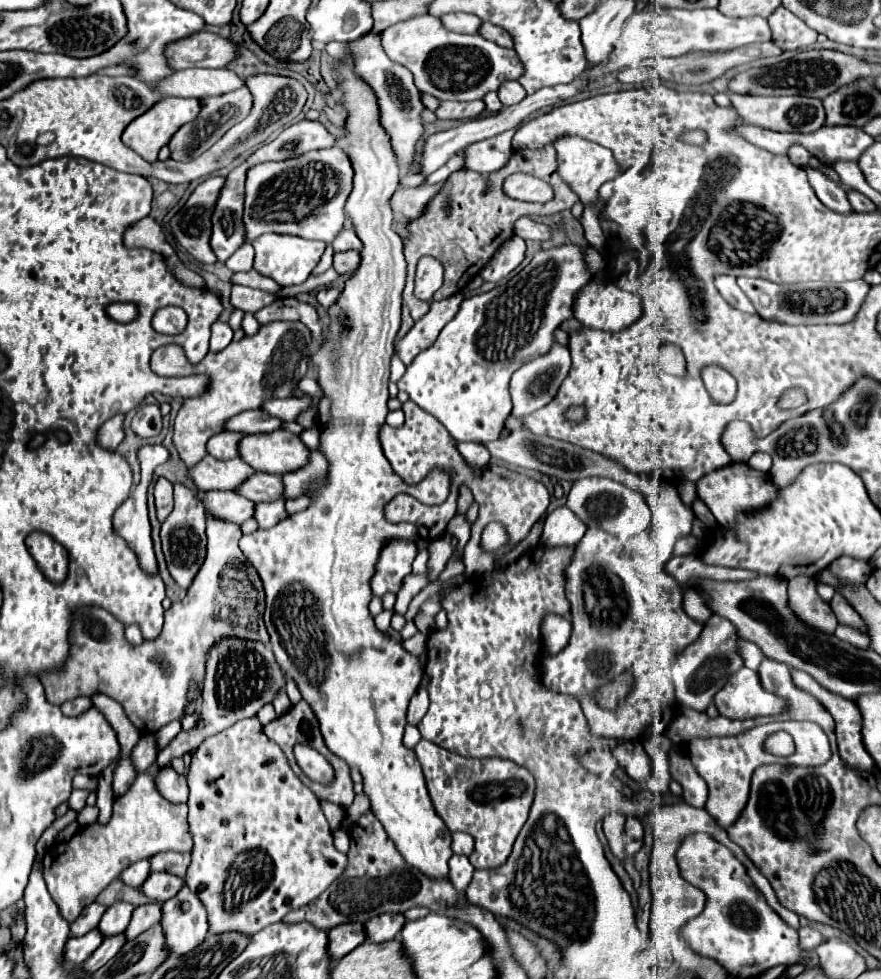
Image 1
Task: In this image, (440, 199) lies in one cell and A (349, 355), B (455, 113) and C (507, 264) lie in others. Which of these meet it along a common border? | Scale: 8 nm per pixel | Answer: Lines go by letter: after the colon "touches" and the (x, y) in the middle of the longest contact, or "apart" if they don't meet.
A: touches (405, 273)
B: apart
C: touches (494, 252)

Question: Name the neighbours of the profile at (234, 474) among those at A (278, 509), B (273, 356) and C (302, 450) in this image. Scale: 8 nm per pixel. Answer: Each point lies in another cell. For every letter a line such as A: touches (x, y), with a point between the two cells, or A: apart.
A: apart
B: touches (198, 462)
C: touches (248, 463)

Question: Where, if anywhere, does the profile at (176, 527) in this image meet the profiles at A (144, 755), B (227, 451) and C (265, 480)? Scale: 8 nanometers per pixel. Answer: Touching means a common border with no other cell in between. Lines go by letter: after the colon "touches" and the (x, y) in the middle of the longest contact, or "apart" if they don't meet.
A: apart
B: apart
C: apart

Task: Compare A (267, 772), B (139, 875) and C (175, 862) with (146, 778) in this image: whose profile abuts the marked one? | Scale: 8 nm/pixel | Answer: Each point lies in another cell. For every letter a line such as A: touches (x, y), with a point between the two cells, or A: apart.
A: touches (188, 828)
B: touches (132, 863)
C: touches (169, 851)

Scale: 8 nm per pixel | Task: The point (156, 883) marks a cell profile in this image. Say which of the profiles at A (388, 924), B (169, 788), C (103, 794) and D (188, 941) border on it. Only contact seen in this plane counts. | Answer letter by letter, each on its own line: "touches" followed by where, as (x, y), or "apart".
A: apart
B: apart
C: apart
D: touches (174, 895)

